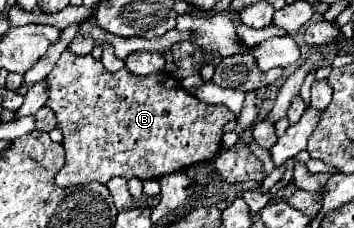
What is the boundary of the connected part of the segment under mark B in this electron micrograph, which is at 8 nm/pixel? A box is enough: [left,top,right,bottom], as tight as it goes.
[45,49,237,187]

